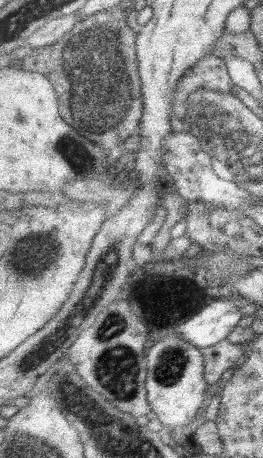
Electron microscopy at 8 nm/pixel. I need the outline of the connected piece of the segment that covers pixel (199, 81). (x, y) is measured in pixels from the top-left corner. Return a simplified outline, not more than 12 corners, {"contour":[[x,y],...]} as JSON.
{"contour":[[204,56],[181,78],[171,112],[173,132],[190,132],[189,96],[197,90],[231,94],[224,59]]}

